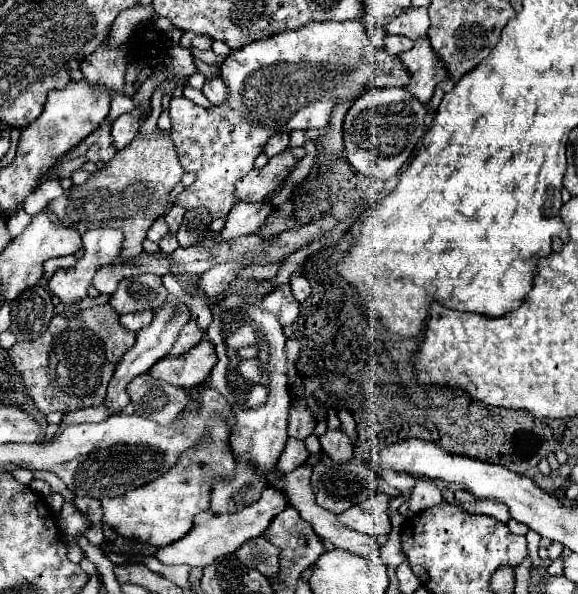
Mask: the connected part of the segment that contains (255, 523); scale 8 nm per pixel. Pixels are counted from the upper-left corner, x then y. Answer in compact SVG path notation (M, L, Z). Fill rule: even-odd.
M266 487L262 491L260 501L252 503L252 505L240 505L240 509L236 513L228 513L228 515L216 515L212 511L204 511L198 517L194 517L194 527L190 529L190 533L186 533L182 539L160 547L156 551L156 559L164 565L188 565L188 567L206 567L212 565L218 557L226 555L226 553L234 553L244 541L260 537L270 521L286 509L286 499L284 495L274 489L274 487Z

